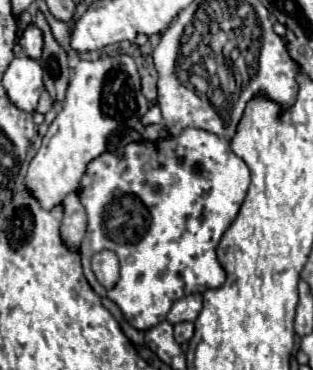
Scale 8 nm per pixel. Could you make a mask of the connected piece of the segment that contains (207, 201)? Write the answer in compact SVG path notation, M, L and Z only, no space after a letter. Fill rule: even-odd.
M186 128L182 130L182 134L178 138L170 136L170 138L164 138L164 140L156 140L156 142L132 142L116 152L106 152L106 154L100 154L98 158L94 158L94 162L90 162L82 182L80 182L80 190L78 190L78 196L80 196L80 202L84 204L86 208L86 214L88 214L88 230L82 238L82 244L80 244L80 254L82 254L82 266L84 266L84 274L86 274L86 280L90 282L92 290L98 294L98 296L106 296L110 300L114 300L120 310L124 312L126 320L130 322L130 326L134 326L136 330L150 330L152 326L160 324L166 320L172 304L188 294L194 294L194 292L204 292L206 288L218 288L222 286L222 282L226 280L226 270L222 268L222 264L218 262L218 244L224 236L224 232L230 228L230 224L234 222L234 218L238 216L238 210L246 198L246 192L250 188L250 172L248 172L248 166L230 150L230 142L218 138L216 134L210 134L206 130L198 130L198 128ZM102 250L112 250L116 252L116 256L120 258L120 282L112 288L112 290L106 290L102 284L98 284L98 280L94 278L92 270L90 270L90 260L94 254L102 252Z

